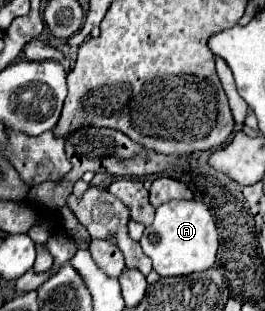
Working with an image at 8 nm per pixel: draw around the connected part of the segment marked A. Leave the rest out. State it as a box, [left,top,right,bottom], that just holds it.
[141,200,219,276]

